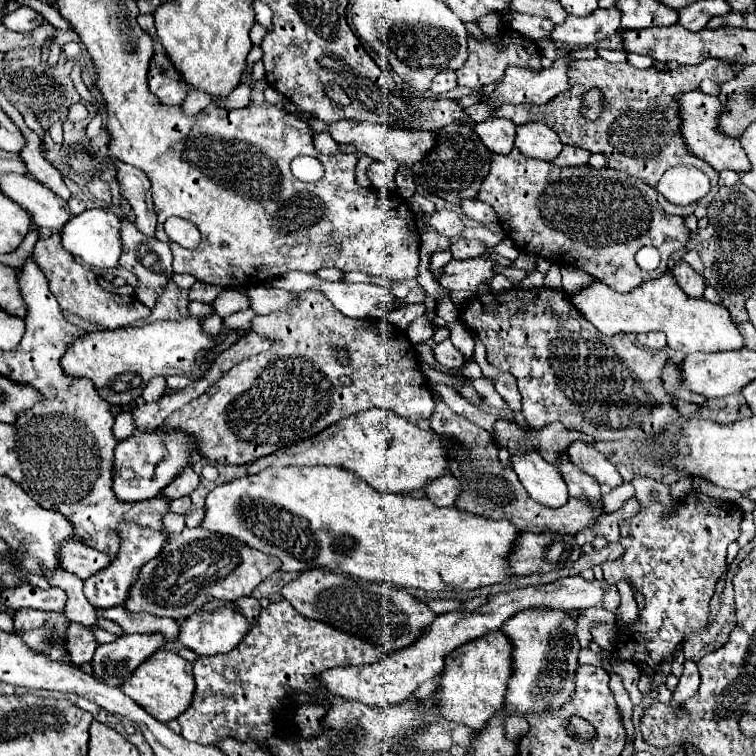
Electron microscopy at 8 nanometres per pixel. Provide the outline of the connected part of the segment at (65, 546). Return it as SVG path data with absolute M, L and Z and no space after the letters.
M65 540L59 548L59 564L65 572L75 574L81 580L87 580L101 568L105 568L113 556L105 556L93 548L87 548L85 544L79 544L75 540Z

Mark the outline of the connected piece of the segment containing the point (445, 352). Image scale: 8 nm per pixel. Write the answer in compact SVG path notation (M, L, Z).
M443 340L435 346L435 360L445 368L461 368L465 364L463 354L451 344L451 340Z

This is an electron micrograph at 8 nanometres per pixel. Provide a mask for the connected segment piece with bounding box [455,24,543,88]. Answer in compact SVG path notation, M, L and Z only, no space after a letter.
M503 24L495 38L485 36L485 40L475 40L469 36L469 58L463 64L463 68L455 70L457 84L467 86L467 88L481 88L487 84L497 84L497 82L501 82L501 78L509 66L541 70L543 68L541 58L543 56L533 40L527 40L527 36L519 36L519 32L515 32L513 28L507 28L507 24Z

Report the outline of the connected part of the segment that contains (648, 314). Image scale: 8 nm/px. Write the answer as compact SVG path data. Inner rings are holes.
M665 272L657 280L649 280L629 294L619 294L595 280L581 292L569 294L571 302L583 316L605 336L619 332L637 334L659 330L667 336L667 346L683 354L691 352L727 352L743 348L743 336L731 322L729 310L725 306L707 302L705 298L689 298L677 284L675 278Z

